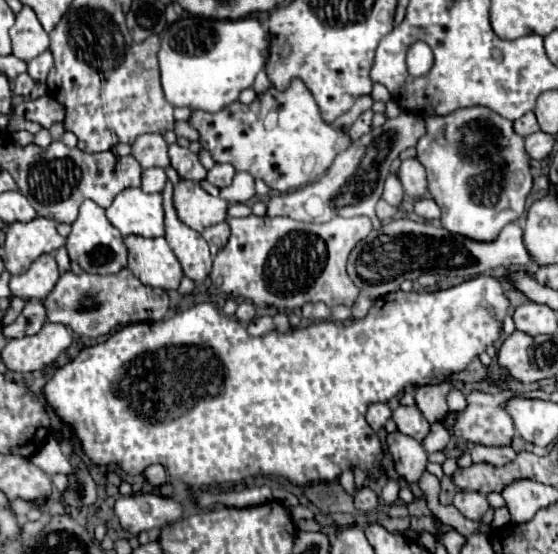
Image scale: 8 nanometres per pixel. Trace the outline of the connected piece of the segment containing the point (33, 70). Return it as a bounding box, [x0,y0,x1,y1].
[28,51,52,83]

